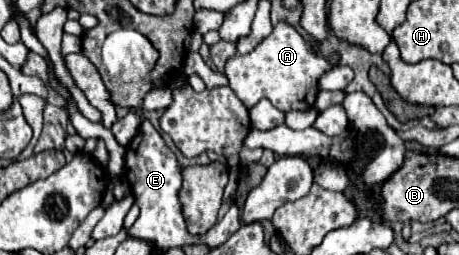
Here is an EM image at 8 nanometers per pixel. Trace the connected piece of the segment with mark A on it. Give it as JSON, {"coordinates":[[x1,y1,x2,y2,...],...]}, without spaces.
{"coordinates":[[279,21,273,27,271,35,265,37,251,53,227,59,225,75,229,79,229,87,247,109,257,105,261,99,269,99,283,113,307,111,313,109,315,97,319,93,319,77,335,69,339,65,339,59,339,53,331,53,329,57,319,55,293,25]]}

